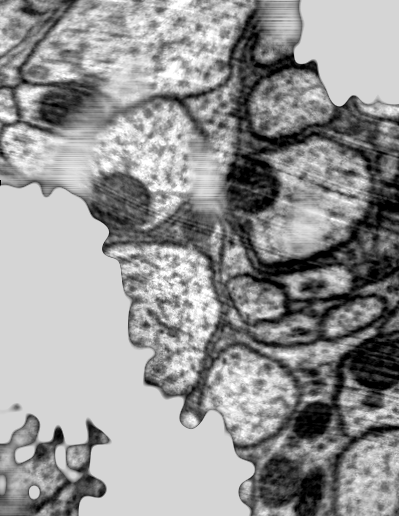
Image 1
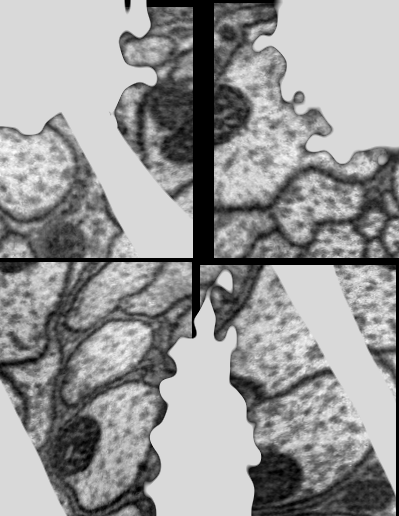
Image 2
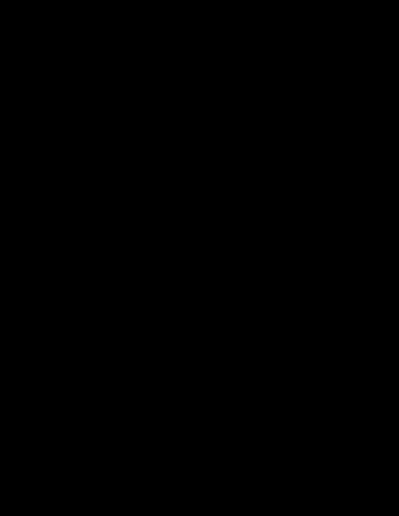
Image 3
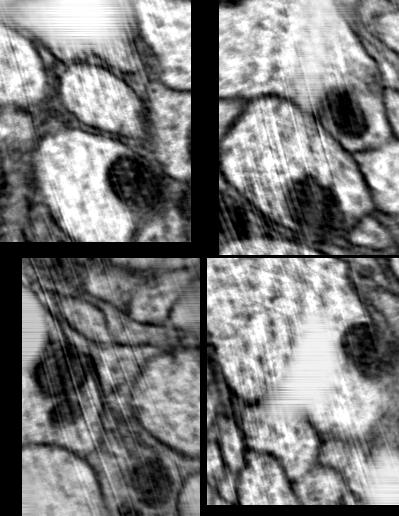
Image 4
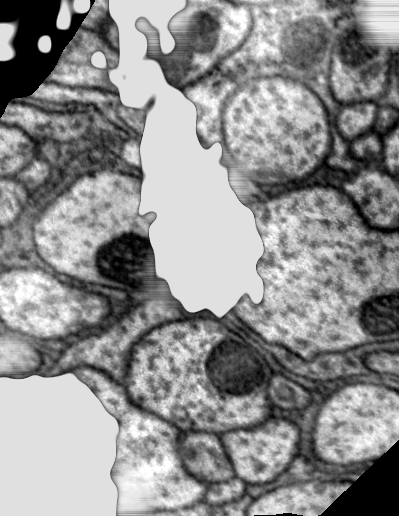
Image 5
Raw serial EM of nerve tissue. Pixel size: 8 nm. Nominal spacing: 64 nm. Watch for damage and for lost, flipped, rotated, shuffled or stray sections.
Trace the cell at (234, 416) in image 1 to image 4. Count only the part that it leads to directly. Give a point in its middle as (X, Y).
(182, 399)

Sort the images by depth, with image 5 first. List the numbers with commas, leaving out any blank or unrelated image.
5, 2, 4, 1

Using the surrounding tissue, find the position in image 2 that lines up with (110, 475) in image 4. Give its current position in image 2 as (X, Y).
(101, 243)

